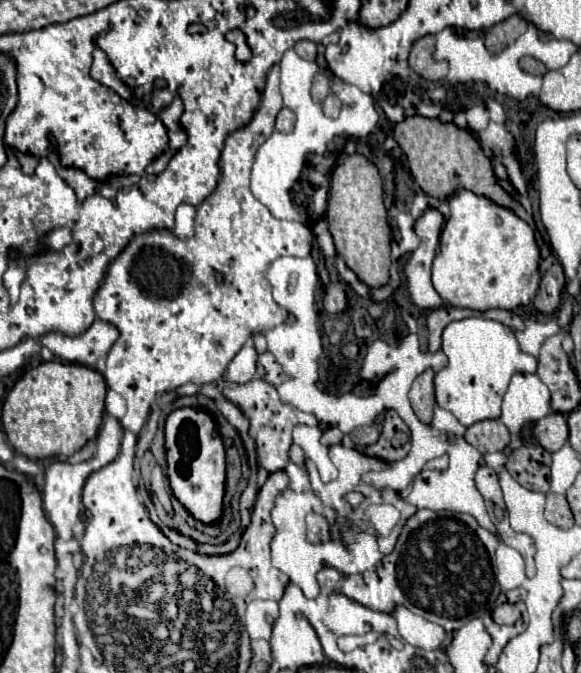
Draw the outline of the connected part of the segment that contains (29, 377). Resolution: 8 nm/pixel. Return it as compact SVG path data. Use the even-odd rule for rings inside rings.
M41 362L25 370L7 392L1 406L3 430L19 454L27 458L71 456L97 434L105 410L105 378L77 362Z

